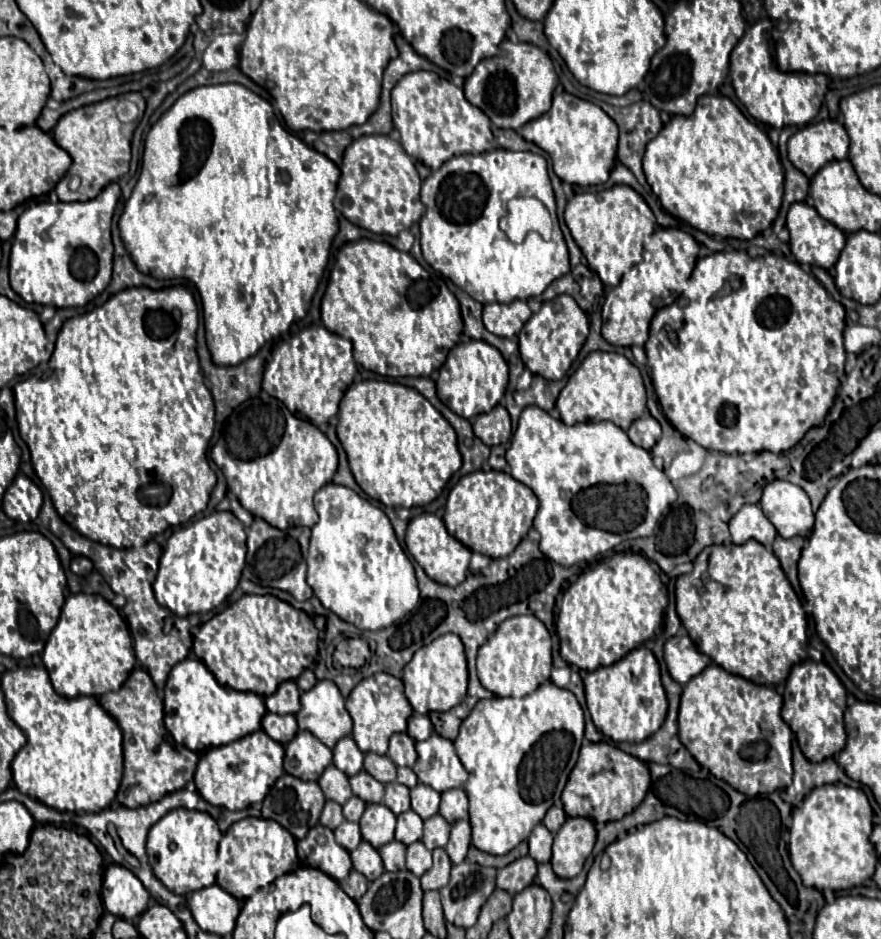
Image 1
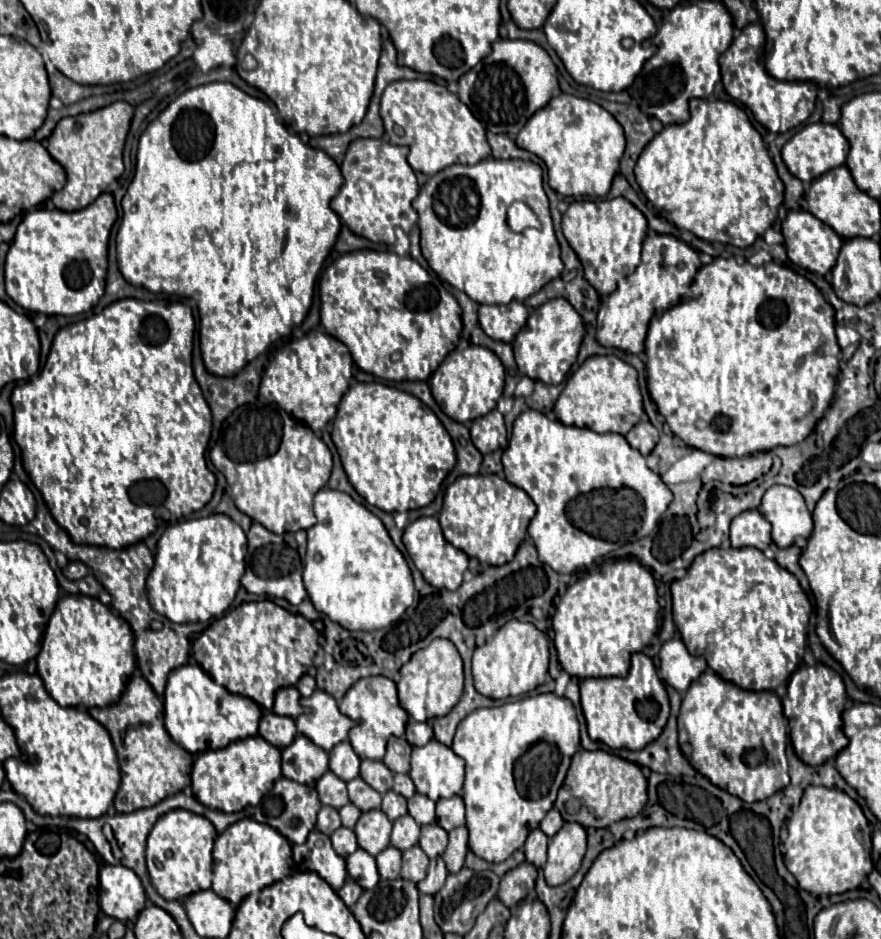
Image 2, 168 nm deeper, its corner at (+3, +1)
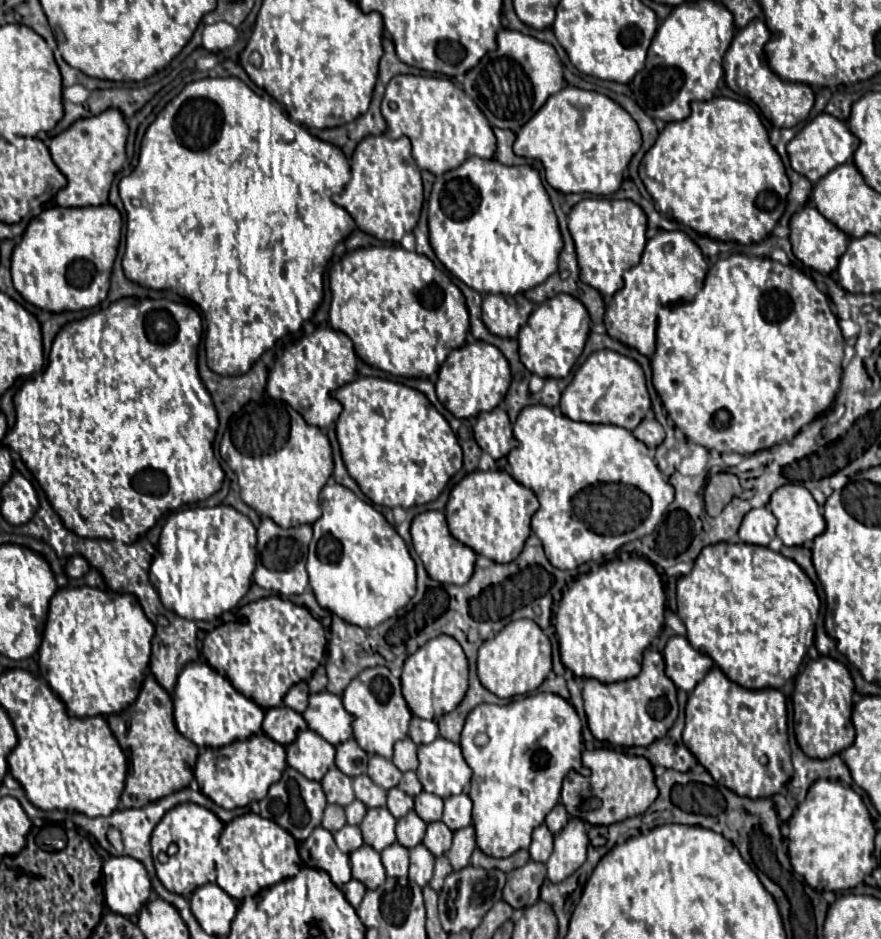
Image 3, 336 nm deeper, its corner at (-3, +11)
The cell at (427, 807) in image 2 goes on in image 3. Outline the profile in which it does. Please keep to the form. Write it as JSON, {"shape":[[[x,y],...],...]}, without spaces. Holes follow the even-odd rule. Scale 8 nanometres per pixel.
{"shape":[[[422,791],[416,799],[414,799],[416,807],[414,811],[418,813],[418,817],[426,823],[434,823],[434,821],[440,821],[442,819],[442,799],[438,795],[432,795],[432,793],[426,793]]]}

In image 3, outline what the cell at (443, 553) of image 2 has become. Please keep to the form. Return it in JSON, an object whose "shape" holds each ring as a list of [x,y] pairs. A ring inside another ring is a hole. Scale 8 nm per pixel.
{"shape":[[[424,511],[424,513],[416,515],[412,521],[412,527],[410,527],[410,535],[412,535],[414,551],[418,553],[418,557],[422,559],[422,563],[426,567],[426,573],[434,581],[448,583],[448,585],[464,585],[472,577],[476,553],[450,535],[446,517],[442,511]]]}

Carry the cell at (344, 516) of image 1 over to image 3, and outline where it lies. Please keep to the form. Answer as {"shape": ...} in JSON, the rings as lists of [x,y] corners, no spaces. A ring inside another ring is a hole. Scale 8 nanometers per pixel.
{"shape":[[[326,485],[320,493],[320,507],[322,517],[312,525],[313,537],[306,563],[310,587],[322,609],[336,613],[346,623],[358,627],[376,627],[396,615],[396,611],[402,609],[416,593],[416,567],[408,547],[382,513],[378,513],[370,503],[358,499],[344,485]]]}

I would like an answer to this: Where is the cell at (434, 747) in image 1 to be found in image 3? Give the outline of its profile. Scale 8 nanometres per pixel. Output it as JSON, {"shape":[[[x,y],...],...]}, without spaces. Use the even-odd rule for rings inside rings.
{"shape":[[[436,737],[430,745],[420,745],[418,761],[420,767],[416,775],[428,793],[446,799],[464,793],[470,785],[472,769],[464,761],[460,745],[444,737]]]}

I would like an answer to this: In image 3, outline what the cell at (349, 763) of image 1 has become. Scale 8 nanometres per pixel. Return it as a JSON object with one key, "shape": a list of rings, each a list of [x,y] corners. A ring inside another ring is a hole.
{"shape":[[[354,739],[344,741],[342,745],[336,747],[336,767],[344,775],[358,777],[366,773],[366,763],[368,763],[368,755],[364,749],[360,749],[360,745]]]}

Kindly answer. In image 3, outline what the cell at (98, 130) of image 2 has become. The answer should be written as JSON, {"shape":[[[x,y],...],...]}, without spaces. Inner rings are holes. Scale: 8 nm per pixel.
{"shape":[[[106,109],[104,113],[88,119],[78,119],[70,129],[62,131],[50,141],[50,155],[56,167],[66,177],[66,187],[58,191],[56,203],[60,207],[88,207],[88,205],[106,205],[108,191],[114,175],[122,169],[126,161],[126,137],[128,127],[124,117],[116,109]]]}

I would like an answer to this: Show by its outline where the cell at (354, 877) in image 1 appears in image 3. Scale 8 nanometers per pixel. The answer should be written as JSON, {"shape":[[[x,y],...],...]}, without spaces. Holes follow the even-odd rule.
{"shape":[[[348,881],[344,887],[342,887],[342,893],[346,897],[346,901],[356,909],[360,903],[362,903],[362,897],[366,893],[366,887],[360,883],[360,881]]]}

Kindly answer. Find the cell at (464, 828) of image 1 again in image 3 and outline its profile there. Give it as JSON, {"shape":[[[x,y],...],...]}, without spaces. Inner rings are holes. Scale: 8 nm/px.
{"shape":[[[468,825],[466,829],[454,831],[454,841],[446,857],[450,859],[450,865],[458,871],[470,863],[470,855],[476,849],[476,837],[474,837],[474,827]]]}

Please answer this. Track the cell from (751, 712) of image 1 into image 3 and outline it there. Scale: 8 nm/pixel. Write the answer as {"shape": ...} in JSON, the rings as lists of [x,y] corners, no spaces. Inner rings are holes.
{"shape":[[[718,667],[710,669],[688,697],[684,745],[716,783],[726,785],[740,797],[772,797],[794,775],[786,735],[786,699],[782,691],[742,689]]]}

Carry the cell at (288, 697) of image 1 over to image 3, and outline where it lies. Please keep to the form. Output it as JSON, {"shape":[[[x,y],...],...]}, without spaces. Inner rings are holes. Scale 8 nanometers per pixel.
{"shape":[[[304,681],[298,683],[298,685],[294,685],[294,687],[286,693],[284,705],[290,707],[290,709],[294,709],[296,713],[304,713],[306,705],[308,705],[308,685],[306,685]]]}

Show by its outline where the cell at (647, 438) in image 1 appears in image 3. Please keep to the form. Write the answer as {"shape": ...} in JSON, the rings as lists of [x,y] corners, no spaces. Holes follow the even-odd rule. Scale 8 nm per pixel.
{"shape":[[[644,419],[634,431],[632,435],[642,441],[650,451],[654,451],[662,441],[664,441],[664,429],[656,419]]]}

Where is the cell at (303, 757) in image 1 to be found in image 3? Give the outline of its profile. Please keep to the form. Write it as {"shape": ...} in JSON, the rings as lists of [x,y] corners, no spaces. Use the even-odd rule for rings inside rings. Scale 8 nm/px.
{"shape":[[[306,729],[298,733],[292,745],[286,747],[286,761],[306,779],[320,781],[334,765],[334,745],[324,741],[318,733]]]}

